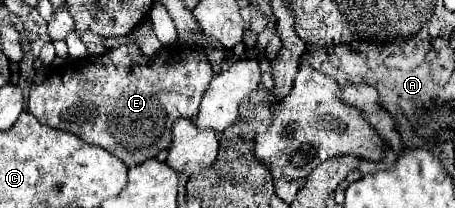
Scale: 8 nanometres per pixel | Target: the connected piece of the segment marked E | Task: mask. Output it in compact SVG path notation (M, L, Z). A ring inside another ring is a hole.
M174 43L170 47L164 47L154 57L146 57L136 45L122 45L116 49L108 49L100 57L88 55L78 61L68 59L66 63L52 67L42 83L32 85L28 97L28 111L42 125L72 133L90 145L98 145L130 167L140 165L146 159L156 157L162 149L170 147L172 123L180 117L194 119L198 115L202 93L208 89L212 75L214 71L210 67L210 61L198 47Z

